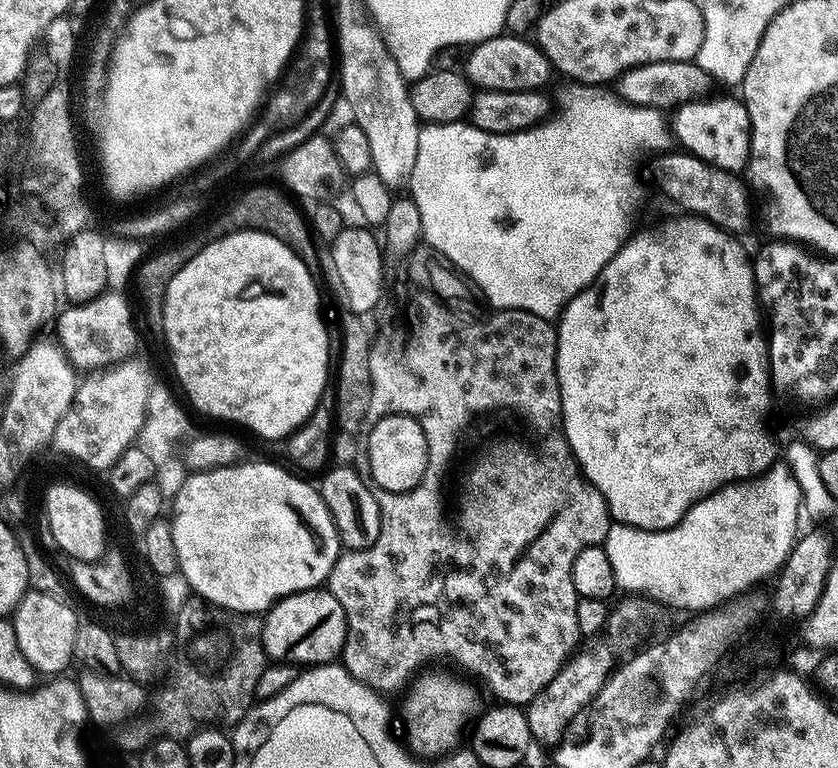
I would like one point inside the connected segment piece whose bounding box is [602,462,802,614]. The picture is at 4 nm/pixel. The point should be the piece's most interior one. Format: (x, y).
(731, 540)

